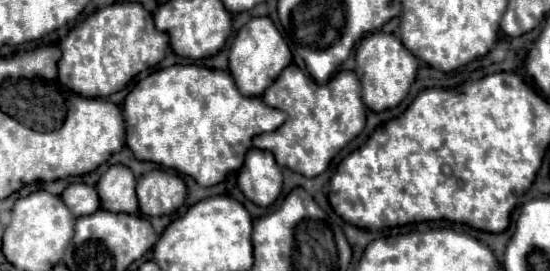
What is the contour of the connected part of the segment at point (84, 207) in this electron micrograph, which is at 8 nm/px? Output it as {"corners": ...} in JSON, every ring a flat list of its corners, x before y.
{"corners":[[87,183,67,185,65,191,61,193,61,199,67,203,67,207,71,209,71,213,75,217,91,215,91,211,99,209,99,195,97,195,95,187,87,185]]}

